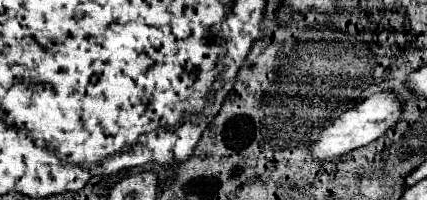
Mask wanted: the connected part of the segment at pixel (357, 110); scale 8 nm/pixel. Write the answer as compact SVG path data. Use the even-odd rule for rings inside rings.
M395 91L375 93L375 95L367 97L365 101L361 101L359 105L355 105L353 109L349 109L347 113L343 113L337 121L333 121L333 125L329 125L321 131L321 137L313 147L313 157L325 159L325 157L343 155L357 147L363 147L363 145L375 141L377 137L381 137L385 131L389 131L399 121L401 113L403 113L403 101Z

